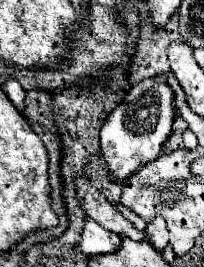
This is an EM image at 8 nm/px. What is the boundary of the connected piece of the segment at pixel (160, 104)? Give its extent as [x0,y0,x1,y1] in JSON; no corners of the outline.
[100,76,174,182]

